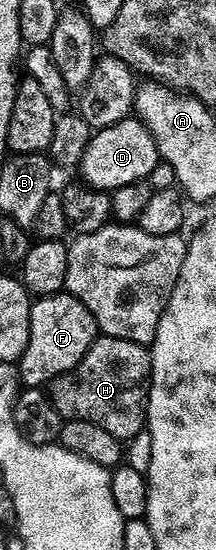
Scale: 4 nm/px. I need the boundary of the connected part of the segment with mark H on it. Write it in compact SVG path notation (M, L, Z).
M98 336L87 355L71 371L59 375L47 386L47 396L65 421L87 419L128 443L146 428L145 407L149 403L151 353L139 343L118 337Z

